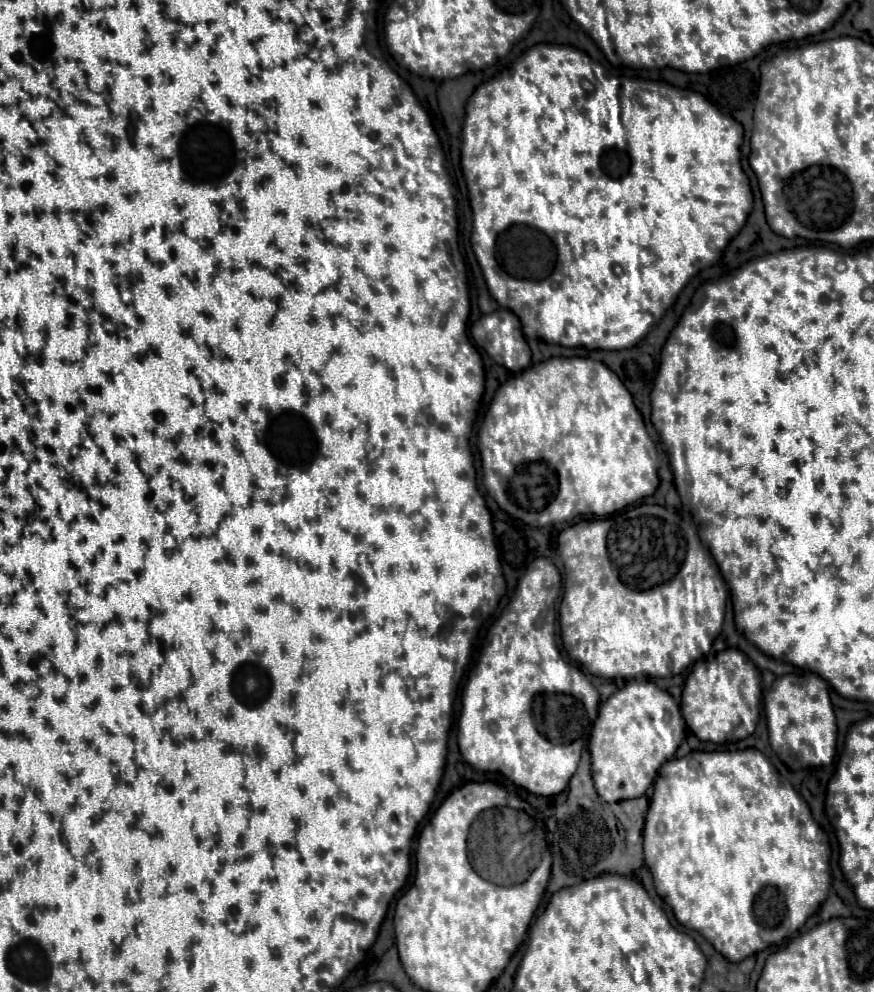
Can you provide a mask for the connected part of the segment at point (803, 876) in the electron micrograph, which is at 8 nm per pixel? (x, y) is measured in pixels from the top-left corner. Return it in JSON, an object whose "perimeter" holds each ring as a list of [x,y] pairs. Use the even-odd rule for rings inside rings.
{"perimeter":[[[758,749],[692,751],[686,757],[666,761],[660,767],[658,777],[654,781],[654,793],[644,819],[642,837],[644,837],[644,859],[652,873],[658,895],[666,901],[666,905],[670,905],[678,923],[706,937],[714,945],[714,949],[720,951],[728,961],[742,961],[770,945],[782,945],[784,941],[788,941],[806,923],[806,919],[822,905],[822,901],[828,897],[830,891],[830,847],[827,834],[817,823],[814,823],[810,815],[810,807],[800,797],[800,793],[770,765],[770,761]]]}

